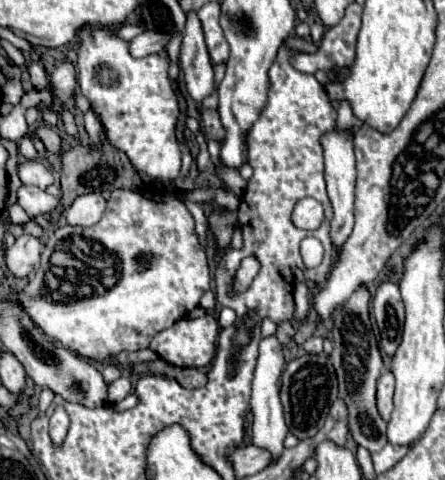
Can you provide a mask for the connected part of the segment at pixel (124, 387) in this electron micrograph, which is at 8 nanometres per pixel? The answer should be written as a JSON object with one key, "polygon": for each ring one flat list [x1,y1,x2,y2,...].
{"polygon":[[120,377,119,379,108,385,108,402,116,404,120,400,124,400,124,396,133,392,133,386,127,377]]}

